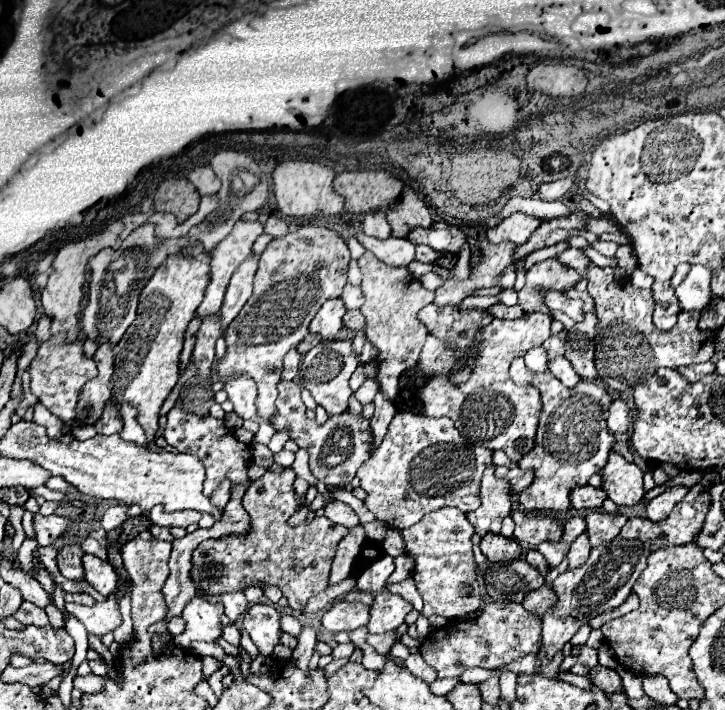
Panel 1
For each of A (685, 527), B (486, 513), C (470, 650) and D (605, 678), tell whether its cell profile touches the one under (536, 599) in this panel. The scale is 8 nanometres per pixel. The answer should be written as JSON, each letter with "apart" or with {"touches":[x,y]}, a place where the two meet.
{"A":{"touches":[554,603]},"B":"apart","C":{"touches":[529,610]},"D":"apart"}

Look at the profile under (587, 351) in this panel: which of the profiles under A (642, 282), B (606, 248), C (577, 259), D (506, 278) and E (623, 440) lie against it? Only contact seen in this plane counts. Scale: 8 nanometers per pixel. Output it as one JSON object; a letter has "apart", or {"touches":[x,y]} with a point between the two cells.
{"A":"apart","B":"apart","C":"apart","D":"apart","E":"apart"}

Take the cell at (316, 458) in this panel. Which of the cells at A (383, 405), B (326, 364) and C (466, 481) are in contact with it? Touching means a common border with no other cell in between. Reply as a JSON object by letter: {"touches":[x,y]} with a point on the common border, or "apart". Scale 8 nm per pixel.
{"A":{"touches":[372,434]},"B":{"touches":[338,413]},"C":{"touches":[363,463]}}

